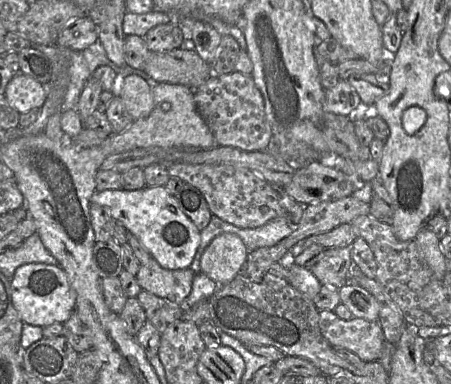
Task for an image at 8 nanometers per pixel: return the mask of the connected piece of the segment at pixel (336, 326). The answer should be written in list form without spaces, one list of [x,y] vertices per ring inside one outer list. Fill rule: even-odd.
[[[319,310],[319,327],[333,348],[350,350],[364,362],[379,360],[385,337],[377,321],[357,317],[344,320],[334,311]]]

